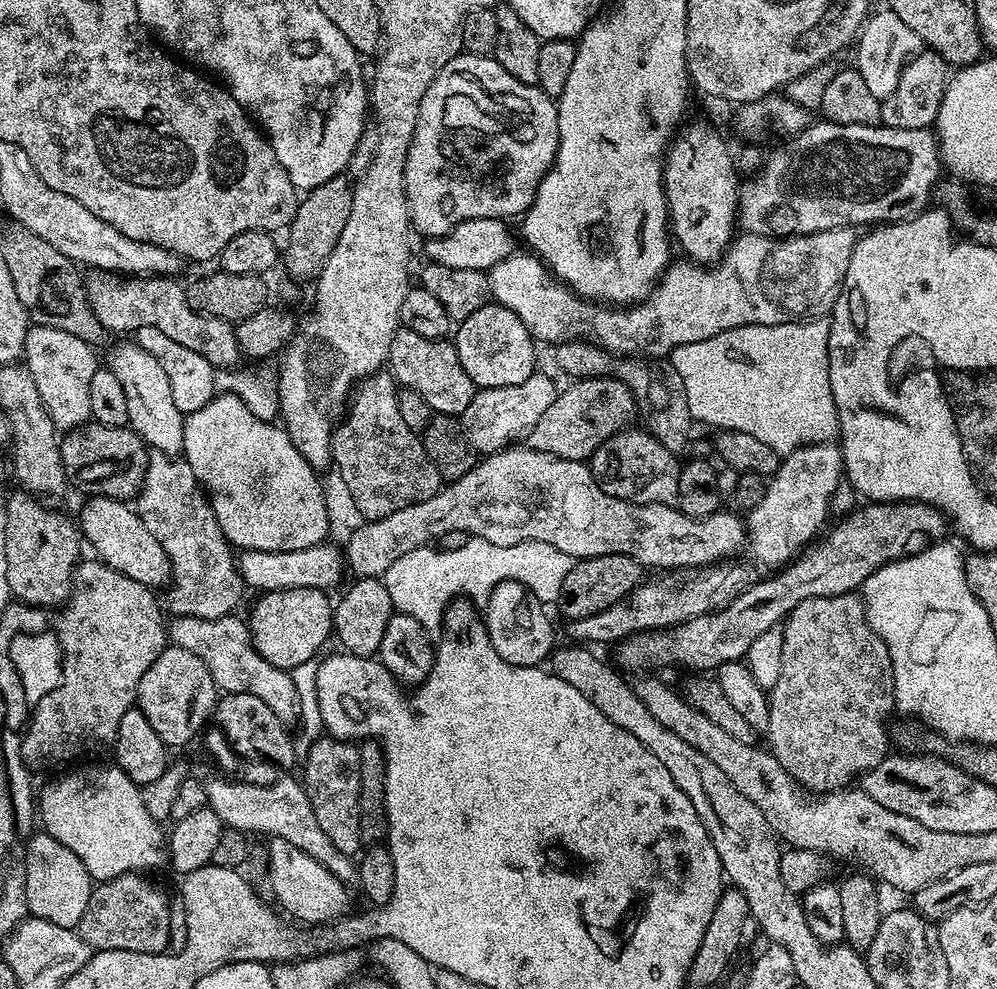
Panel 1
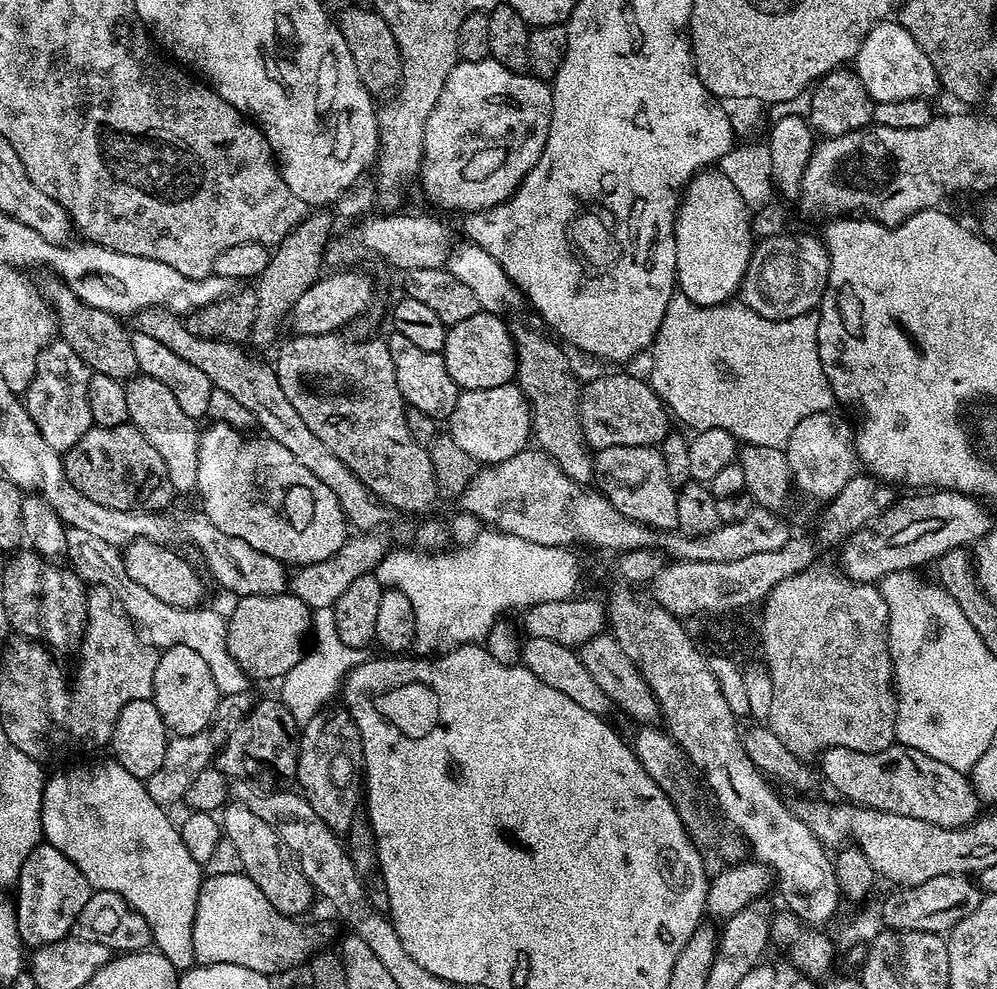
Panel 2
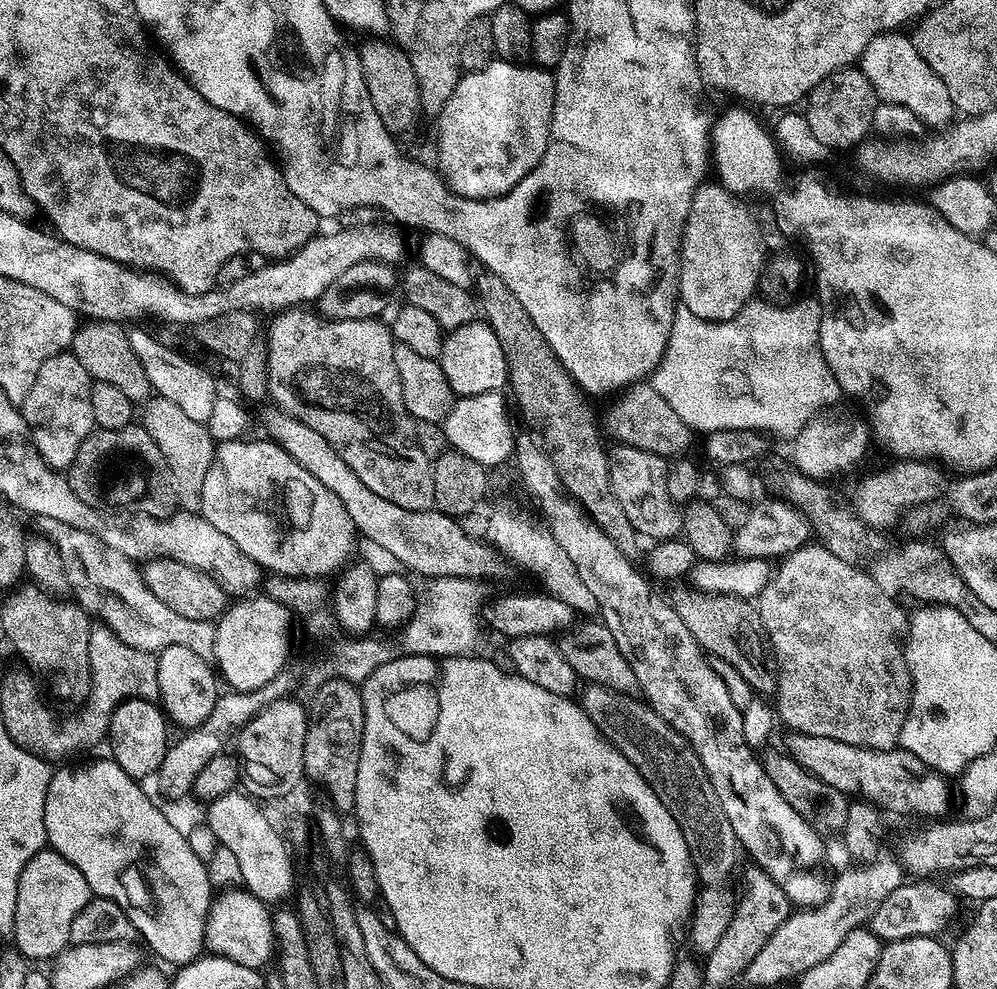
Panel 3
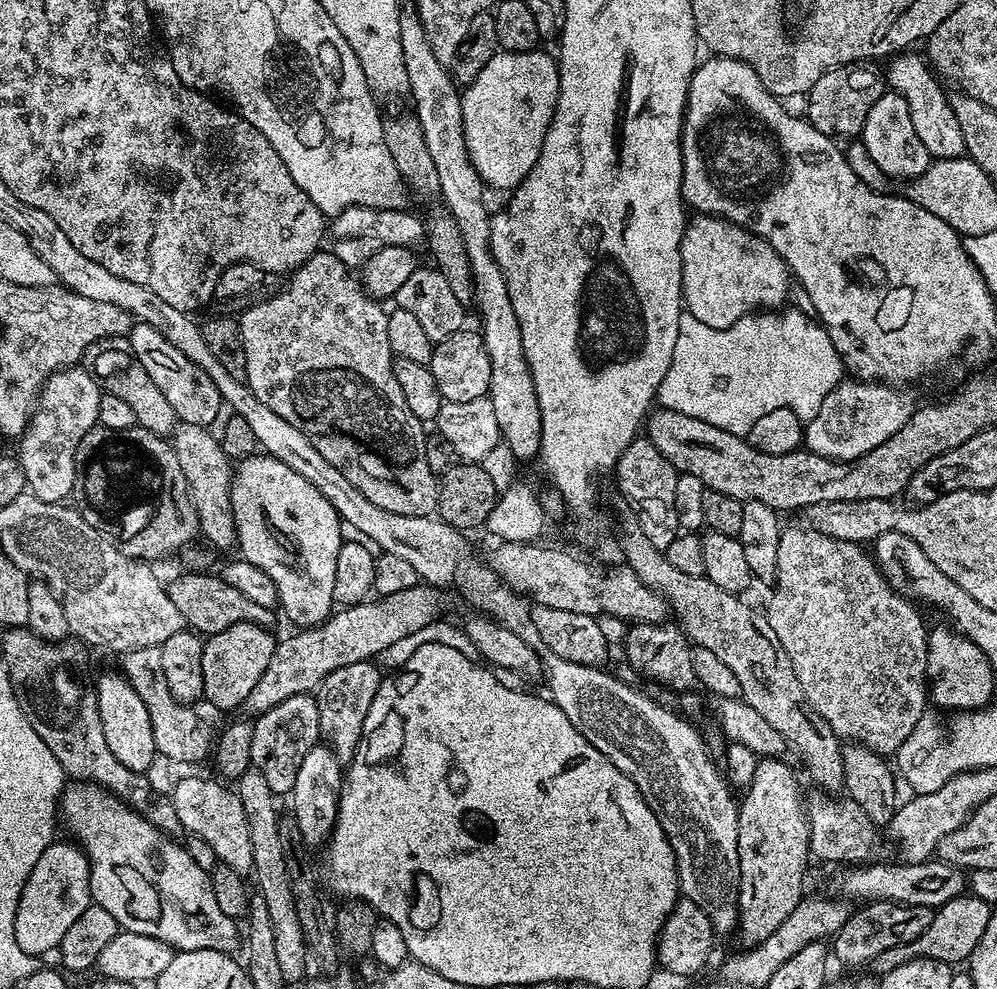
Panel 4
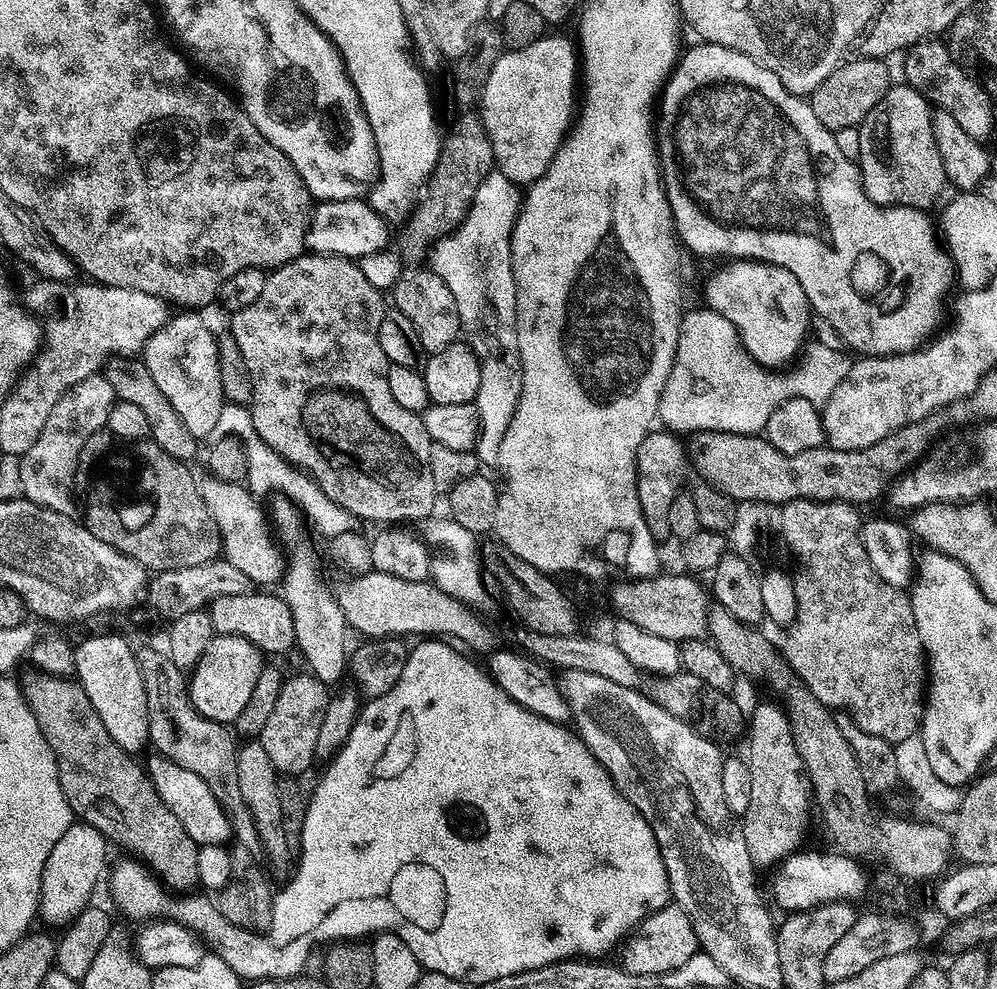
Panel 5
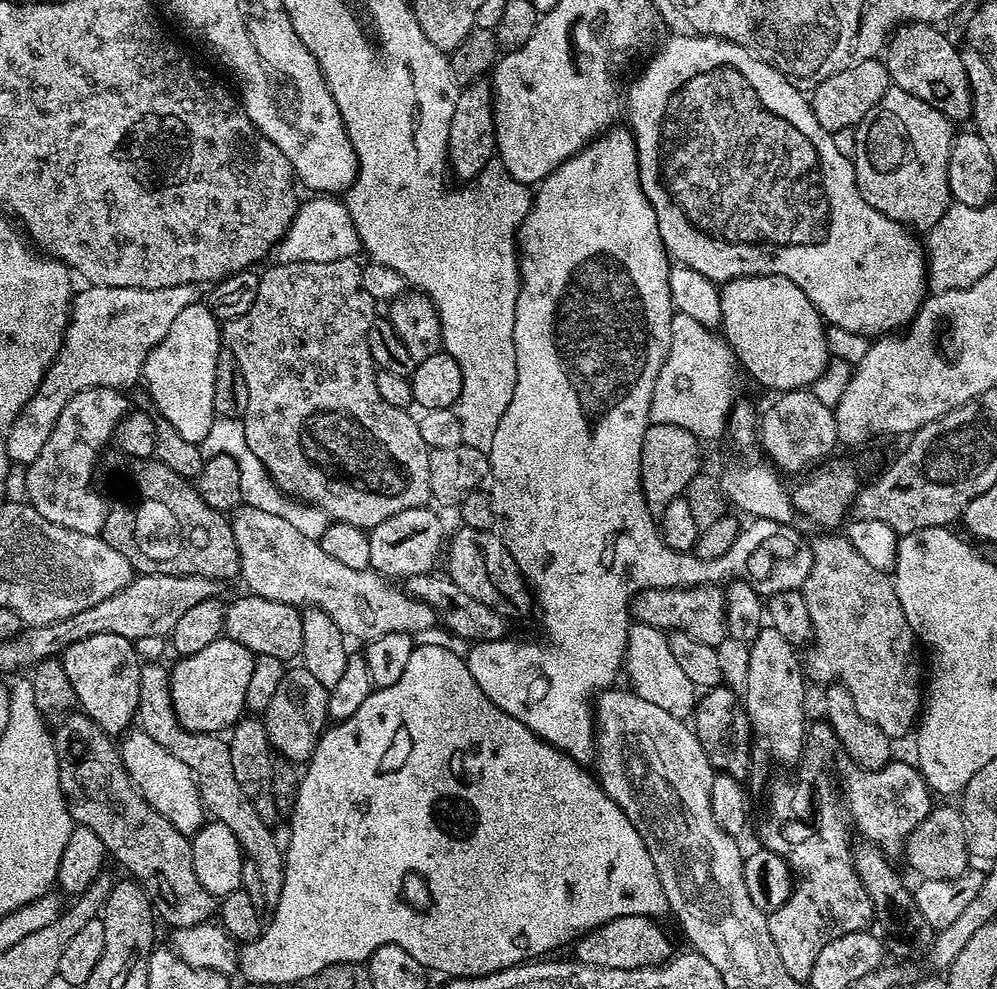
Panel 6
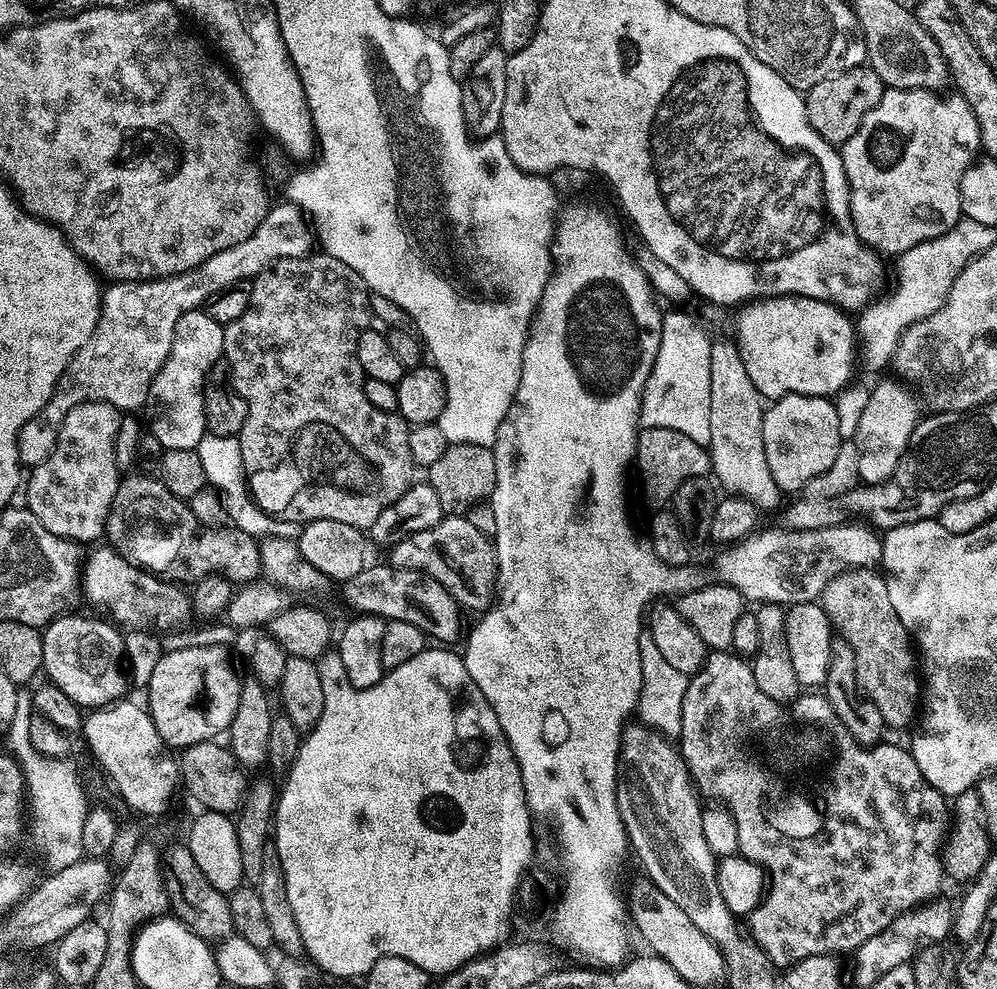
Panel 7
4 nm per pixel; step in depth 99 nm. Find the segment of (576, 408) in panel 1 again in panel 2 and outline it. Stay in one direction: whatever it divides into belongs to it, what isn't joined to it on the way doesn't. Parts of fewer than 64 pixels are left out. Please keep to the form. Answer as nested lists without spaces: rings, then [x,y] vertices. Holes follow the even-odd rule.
[[[612,370],[609,376],[600,376],[589,384],[583,385],[580,393],[580,425],[588,447],[593,450],[609,448],[610,446],[646,446],[654,448],[663,445],[670,431],[670,413],[660,395],[653,390],[647,379],[639,380],[624,370]]]

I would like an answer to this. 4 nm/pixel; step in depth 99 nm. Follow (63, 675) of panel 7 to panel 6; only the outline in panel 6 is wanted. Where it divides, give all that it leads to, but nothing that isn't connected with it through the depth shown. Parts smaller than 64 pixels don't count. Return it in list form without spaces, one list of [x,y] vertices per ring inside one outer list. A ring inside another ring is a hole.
[[[94,634],[71,644],[62,653],[62,663],[66,678],[74,688],[76,703],[84,715],[89,716],[102,731],[113,738],[127,733],[133,727],[137,719],[142,663],[133,641],[118,634]]]

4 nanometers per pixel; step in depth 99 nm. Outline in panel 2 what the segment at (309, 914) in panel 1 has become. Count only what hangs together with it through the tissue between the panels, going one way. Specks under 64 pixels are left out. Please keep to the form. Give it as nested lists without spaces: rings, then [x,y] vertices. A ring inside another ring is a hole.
[[[232,802],[223,809],[222,812],[222,836],[223,839],[234,842],[234,846],[238,849],[238,854],[242,858],[243,873],[253,880],[254,885],[266,894],[269,899],[270,906],[274,906],[275,910],[280,911],[284,916],[295,918],[303,917],[303,912],[312,904],[312,896],[314,897],[314,889],[308,879],[304,877],[304,871],[292,851],[282,842],[282,838],[274,829],[266,822],[262,822],[262,818],[258,818],[254,814],[254,810],[250,810],[245,804]]]

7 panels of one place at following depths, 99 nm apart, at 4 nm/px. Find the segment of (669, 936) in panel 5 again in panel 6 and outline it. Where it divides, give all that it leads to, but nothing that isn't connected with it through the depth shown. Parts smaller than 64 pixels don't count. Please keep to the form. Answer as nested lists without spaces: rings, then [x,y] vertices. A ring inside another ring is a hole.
[[[623,916],[614,918],[609,924],[585,932],[575,941],[574,959],[577,964],[609,968],[610,970],[638,970],[639,968],[655,968],[672,959],[674,949],[672,940],[666,929],[660,925],[659,919],[651,916]]]

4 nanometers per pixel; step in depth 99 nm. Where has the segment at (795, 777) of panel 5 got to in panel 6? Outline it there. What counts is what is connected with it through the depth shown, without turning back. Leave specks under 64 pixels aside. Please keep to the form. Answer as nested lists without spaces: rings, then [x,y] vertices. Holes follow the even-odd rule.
[[[766,626],[754,638],[752,644],[747,645],[748,652],[748,673],[744,676],[744,696],[742,692],[742,703],[745,712],[748,714],[748,722],[754,737],[754,748],[757,753],[769,756],[780,764],[801,763],[801,756],[804,752],[806,723],[804,724],[804,684],[806,685],[806,673],[798,648],[782,638],[778,630]]]

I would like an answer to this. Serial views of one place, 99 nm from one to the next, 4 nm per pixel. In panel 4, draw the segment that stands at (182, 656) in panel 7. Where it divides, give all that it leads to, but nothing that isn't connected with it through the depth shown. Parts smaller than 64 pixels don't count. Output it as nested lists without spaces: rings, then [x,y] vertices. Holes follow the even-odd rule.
[[[238,622],[234,626],[226,626],[218,634],[204,640],[202,650],[202,686],[203,699],[209,700],[216,708],[236,708],[247,701],[248,695],[258,686],[258,678],[266,674],[266,666],[270,666],[270,654],[274,654],[277,637],[268,633],[263,624]]]

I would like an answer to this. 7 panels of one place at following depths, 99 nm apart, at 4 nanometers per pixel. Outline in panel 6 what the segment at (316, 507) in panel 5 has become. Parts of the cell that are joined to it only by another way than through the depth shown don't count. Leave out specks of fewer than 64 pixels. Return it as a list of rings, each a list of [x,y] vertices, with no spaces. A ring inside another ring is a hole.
[[[217,417],[209,433],[206,434],[206,438],[200,443],[200,452],[203,453],[205,459],[218,454],[226,454],[234,458],[240,474],[239,492],[241,492],[242,502],[247,507],[263,510],[268,514],[275,514],[278,518],[285,519],[290,526],[300,531],[303,537],[311,540],[320,540],[322,534],[328,529],[330,518],[324,511],[303,501],[297,501],[280,491],[280,488],[273,482],[272,476],[262,466],[261,460],[255,457],[253,451],[250,451],[246,443],[244,423],[241,419]]]

